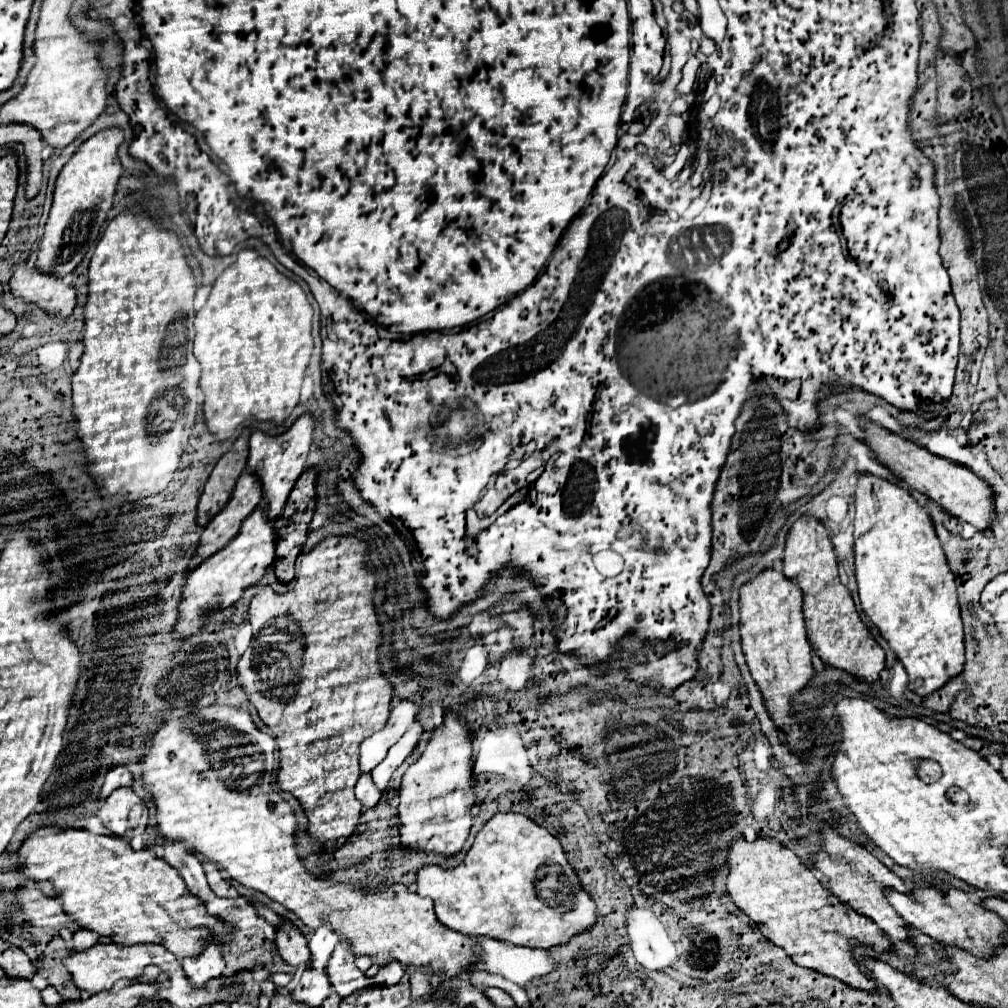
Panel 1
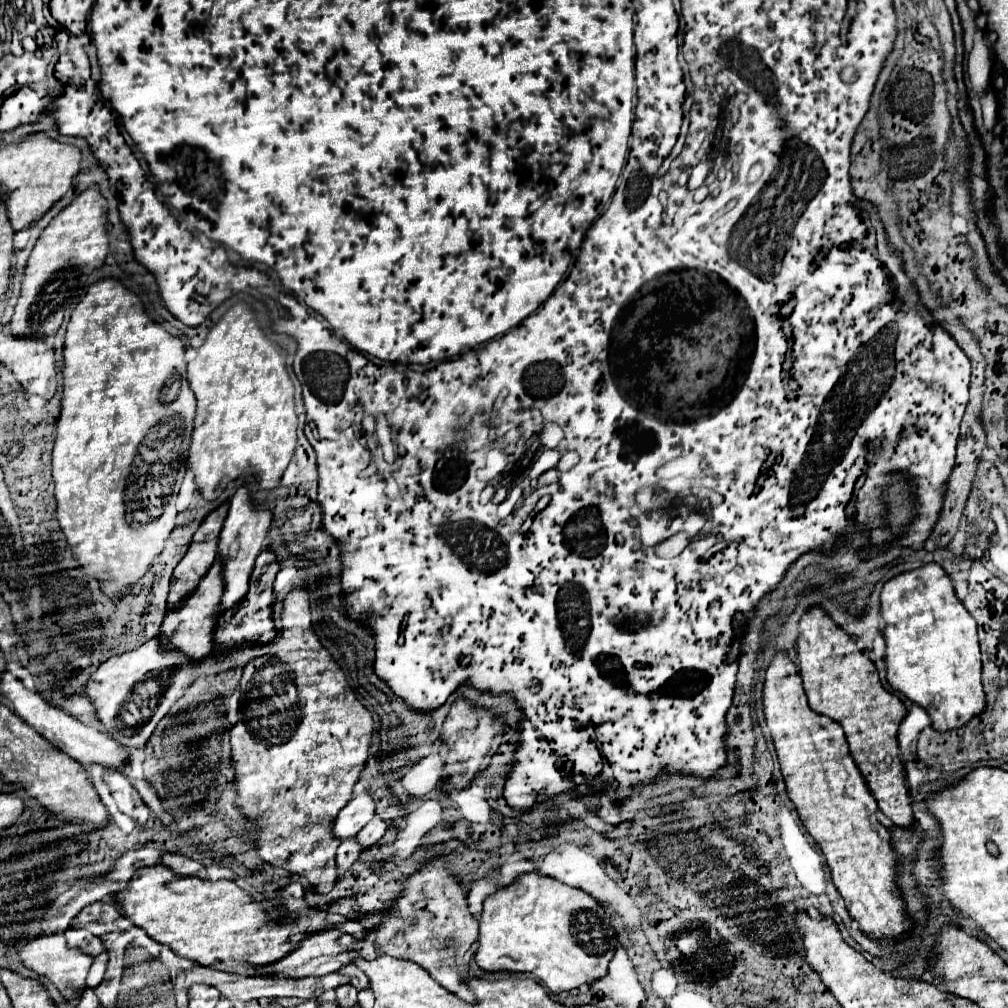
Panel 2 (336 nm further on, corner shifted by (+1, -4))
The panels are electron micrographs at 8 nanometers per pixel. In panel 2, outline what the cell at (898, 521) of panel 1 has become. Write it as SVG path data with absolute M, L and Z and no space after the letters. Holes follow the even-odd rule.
M936 562L924 564L922 568L902 572L884 582L880 590L880 612L886 620L884 642L886 642L886 680L890 686L908 696L918 706L924 706L932 718L932 726L940 732L964 726L972 716L980 714L986 706L982 690L982 666L978 648L978 628L972 614L964 608L952 588L952 580Z

